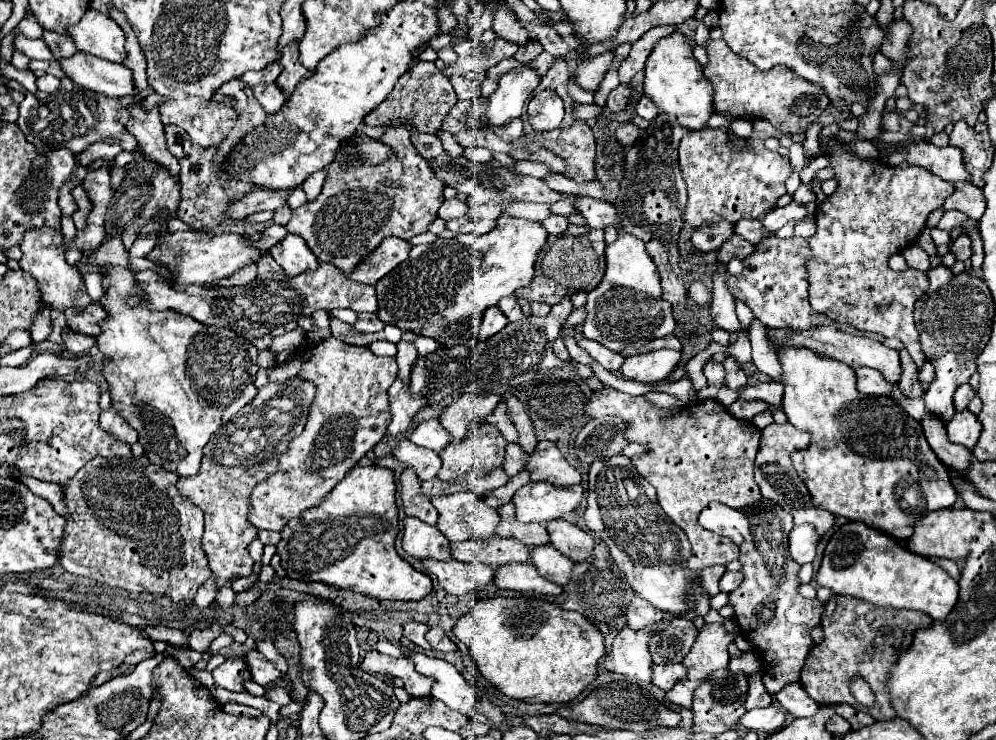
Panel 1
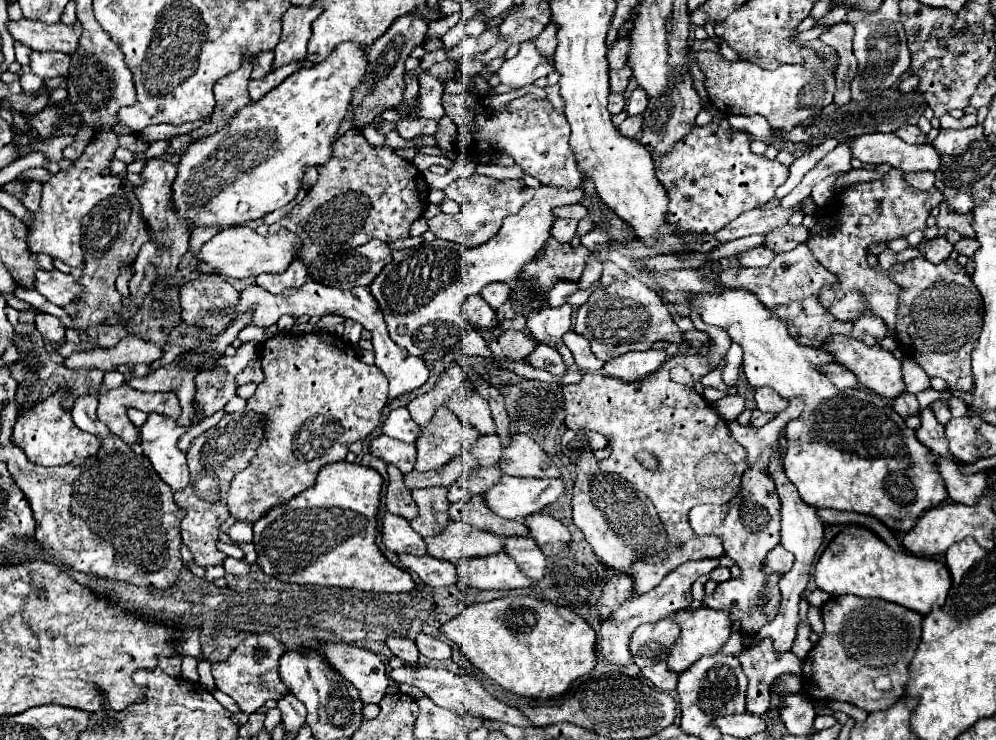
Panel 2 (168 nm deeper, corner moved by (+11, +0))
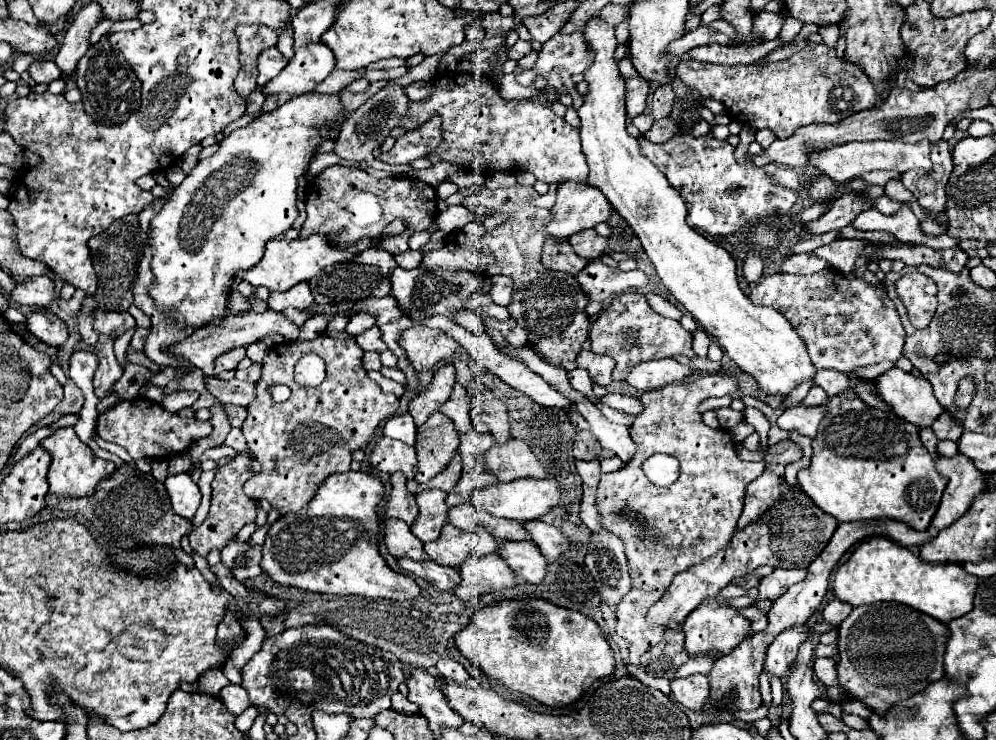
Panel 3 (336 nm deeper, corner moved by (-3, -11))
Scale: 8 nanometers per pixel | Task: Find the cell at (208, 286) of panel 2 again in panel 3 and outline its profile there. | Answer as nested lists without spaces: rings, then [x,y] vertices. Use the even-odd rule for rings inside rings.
[[[237,347],[233,351],[227,351],[223,355],[219,355],[215,359],[215,373],[221,373],[221,371],[229,371],[229,369],[235,369],[237,363],[245,357],[245,349],[243,347]]]

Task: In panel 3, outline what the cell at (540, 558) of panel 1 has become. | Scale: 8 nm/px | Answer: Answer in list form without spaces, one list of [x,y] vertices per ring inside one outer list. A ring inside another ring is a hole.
[[[499,541],[501,559],[527,583],[541,583],[547,573],[547,561],[531,541]]]

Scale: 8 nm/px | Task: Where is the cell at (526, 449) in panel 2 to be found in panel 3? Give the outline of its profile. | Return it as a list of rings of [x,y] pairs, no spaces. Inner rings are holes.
[[[509,439],[503,445],[491,447],[483,455],[483,463],[503,483],[521,477],[553,479],[553,475],[537,461],[537,457],[531,453],[527,443],[523,443],[521,439]]]

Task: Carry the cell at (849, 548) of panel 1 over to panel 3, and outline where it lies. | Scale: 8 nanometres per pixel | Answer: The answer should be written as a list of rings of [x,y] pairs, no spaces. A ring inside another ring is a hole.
[[[871,537],[857,545],[849,561],[843,563],[833,581],[837,599],[857,607],[879,601],[897,601],[935,617],[941,623],[949,623],[955,617],[963,617],[973,607],[973,597],[979,579],[963,571],[957,563],[927,563],[913,555],[909,549],[893,543],[887,537]]]

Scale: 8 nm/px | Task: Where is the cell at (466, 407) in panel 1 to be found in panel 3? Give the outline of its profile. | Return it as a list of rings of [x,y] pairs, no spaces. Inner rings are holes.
[[[441,365],[435,375],[433,381],[429,383],[429,387],[421,393],[417,393],[411,401],[409,401],[409,413],[415,421],[415,425],[419,427],[421,423],[427,421],[427,417],[431,413],[435,413],[439,409],[441,403],[445,403],[451,395],[451,389],[455,385],[455,367],[453,365]]]

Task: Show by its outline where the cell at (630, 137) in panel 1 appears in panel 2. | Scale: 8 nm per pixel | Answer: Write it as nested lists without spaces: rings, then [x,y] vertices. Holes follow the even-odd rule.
[[[629,116],[625,122],[617,126],[617,130],[627,138],[635,138],[635,134],[641,130],[641,122],[643,122],[641,116]]]

